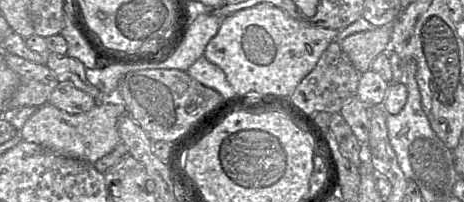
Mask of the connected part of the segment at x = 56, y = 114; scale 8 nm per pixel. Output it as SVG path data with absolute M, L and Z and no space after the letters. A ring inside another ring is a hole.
M119 99L99 101L90 111L80 114L69 114L46 103L39 106L25 122L20 134L24 141L36 143L61 156L93 164L110 153L121 141L118 119L124 114L126 114L125 106Z

